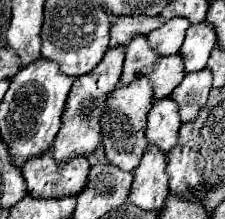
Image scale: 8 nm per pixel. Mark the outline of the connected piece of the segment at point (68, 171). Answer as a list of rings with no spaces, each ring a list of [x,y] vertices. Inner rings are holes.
[[[52,151],[44,159],[32,159],[24,167],[28,195],[36,199],[60,199],[80,195],[88,181],[88,159],[70,159],[66,165],[58,165],[52,159]]]

